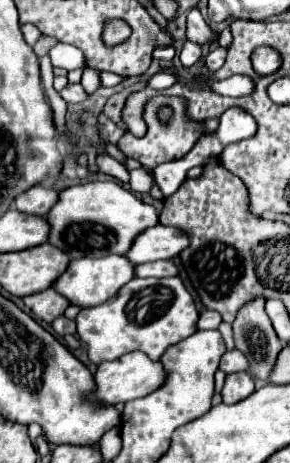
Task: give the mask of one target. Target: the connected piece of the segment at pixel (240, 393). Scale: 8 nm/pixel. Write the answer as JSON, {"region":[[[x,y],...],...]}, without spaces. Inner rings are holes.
{"region":[[[230,373],[226,375],[224,389],[222,389],[222,401],[224,403],[238,403],[246,399],[254,391],[254,379],[248,377],[248,373]]]}

